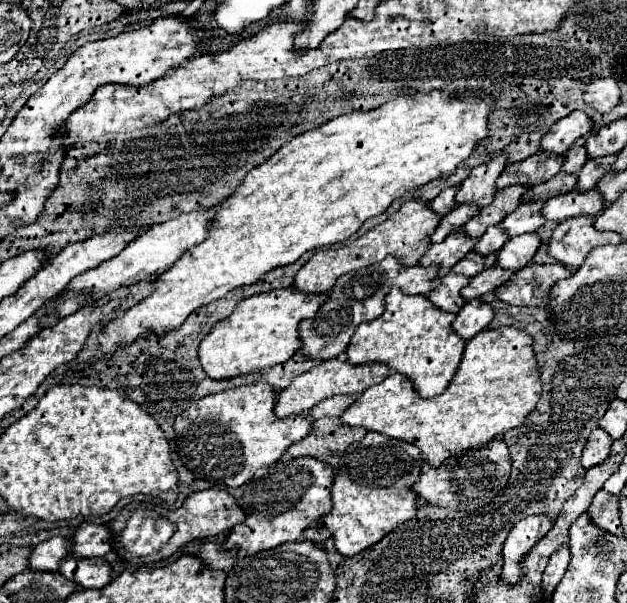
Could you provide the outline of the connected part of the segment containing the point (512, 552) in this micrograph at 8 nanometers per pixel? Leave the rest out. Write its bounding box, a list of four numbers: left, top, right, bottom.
[502,515,552,587]

